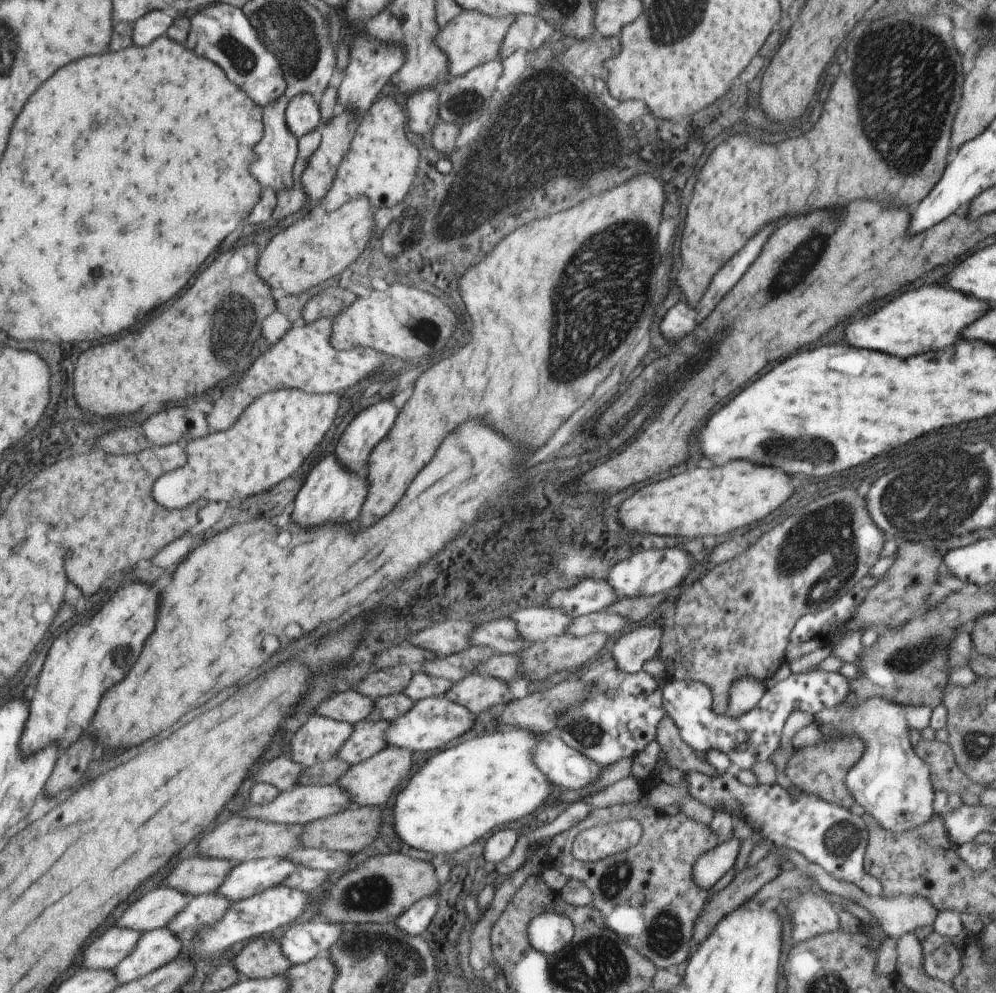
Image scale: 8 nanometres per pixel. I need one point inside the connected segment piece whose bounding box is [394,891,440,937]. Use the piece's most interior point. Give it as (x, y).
(415, 920)

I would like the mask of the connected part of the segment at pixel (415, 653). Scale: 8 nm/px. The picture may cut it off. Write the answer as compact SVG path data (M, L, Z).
M405 641L377 654L374 659L374 668L377 670L393 669L395 666L409 665L420 670L420 667L430 658L432 658L430 652Z

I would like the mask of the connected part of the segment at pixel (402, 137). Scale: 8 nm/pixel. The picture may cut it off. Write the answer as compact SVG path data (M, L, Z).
M383 97L373 102L363 114L348 152L338 167L333 185L316 207L321 212L338 210L351 200L366 197L374 210L392 208L402 202L416 178L420 153L404 132L406 114L393 97Z

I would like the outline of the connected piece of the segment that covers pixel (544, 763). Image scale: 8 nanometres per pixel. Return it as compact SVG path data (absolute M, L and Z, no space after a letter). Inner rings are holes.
M546 733L534 749L534 762L555 785L563 790L581 791L595 785L602 767L590 757L574 750L560 738Z

